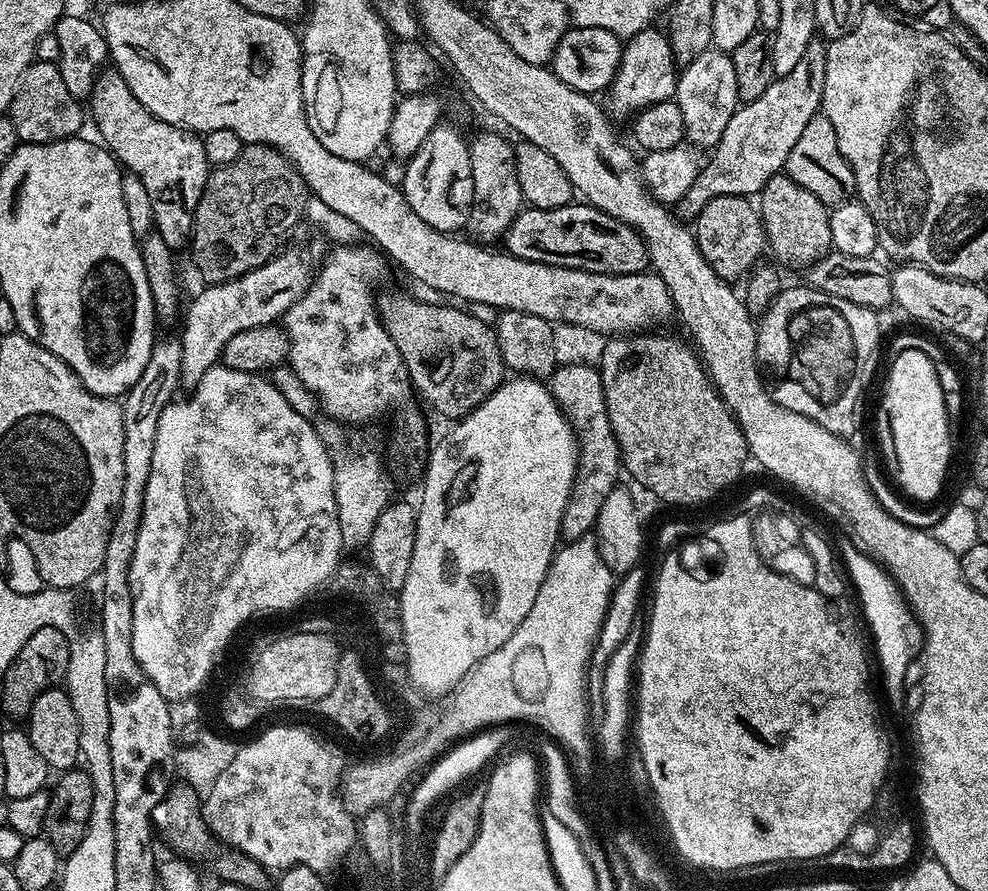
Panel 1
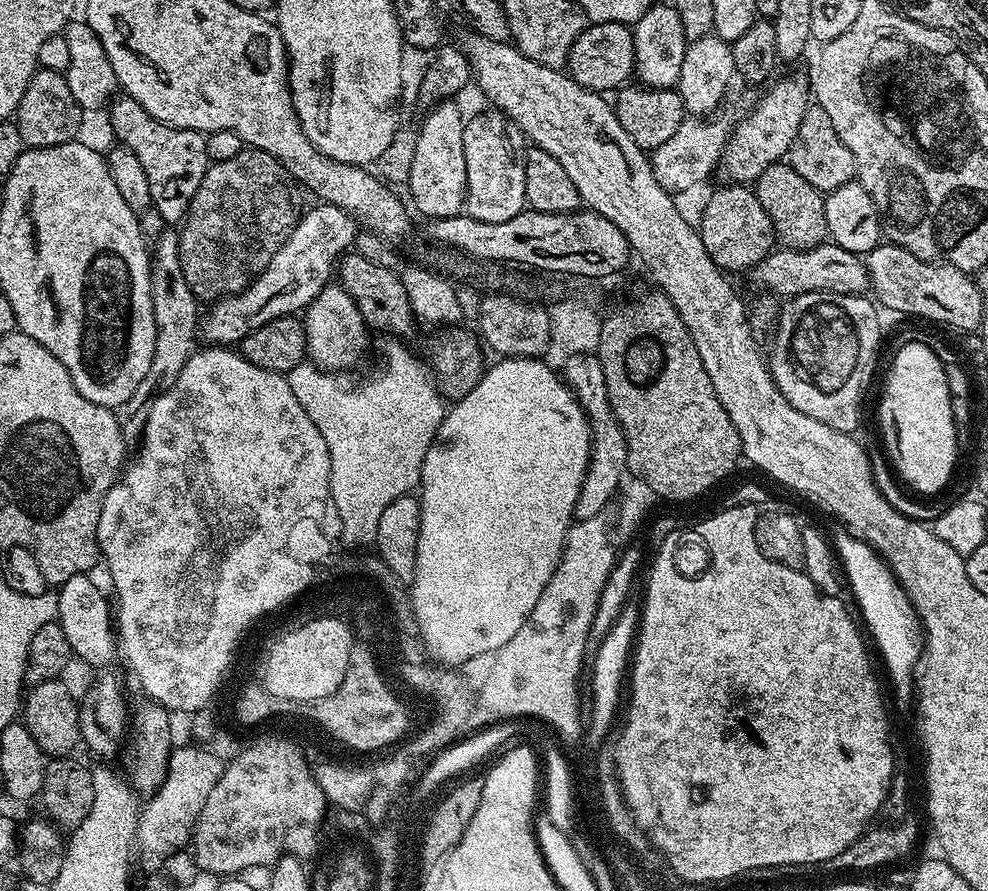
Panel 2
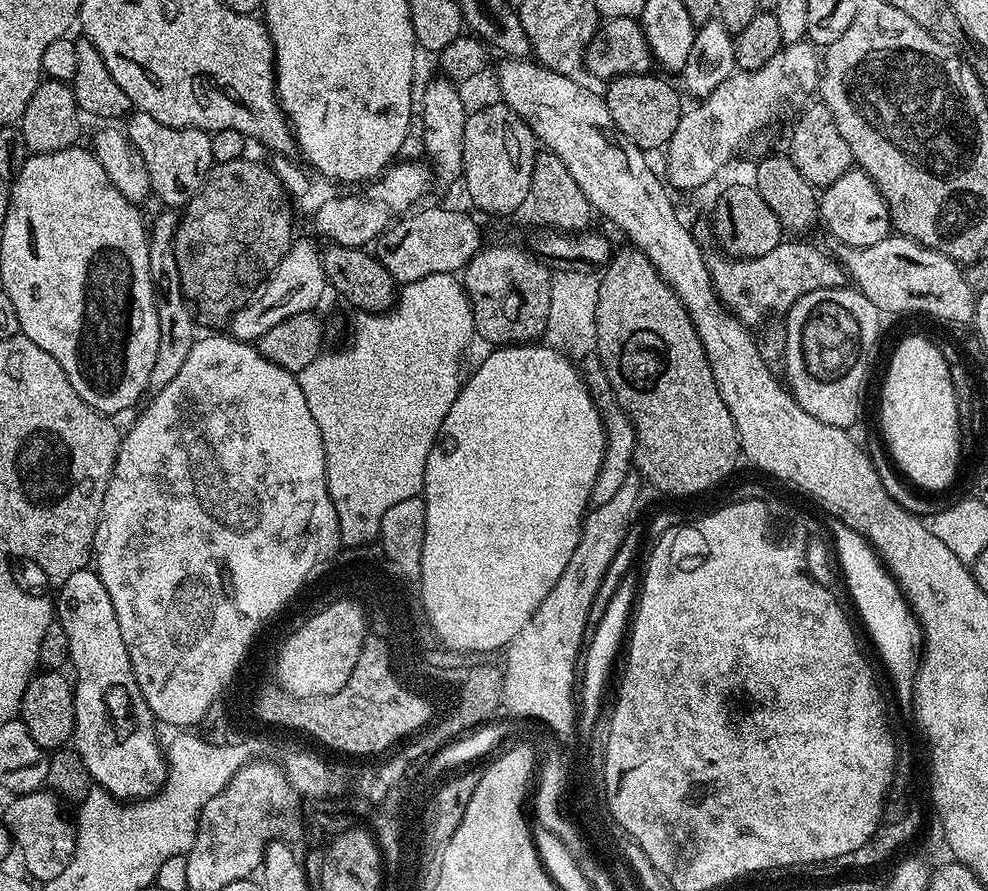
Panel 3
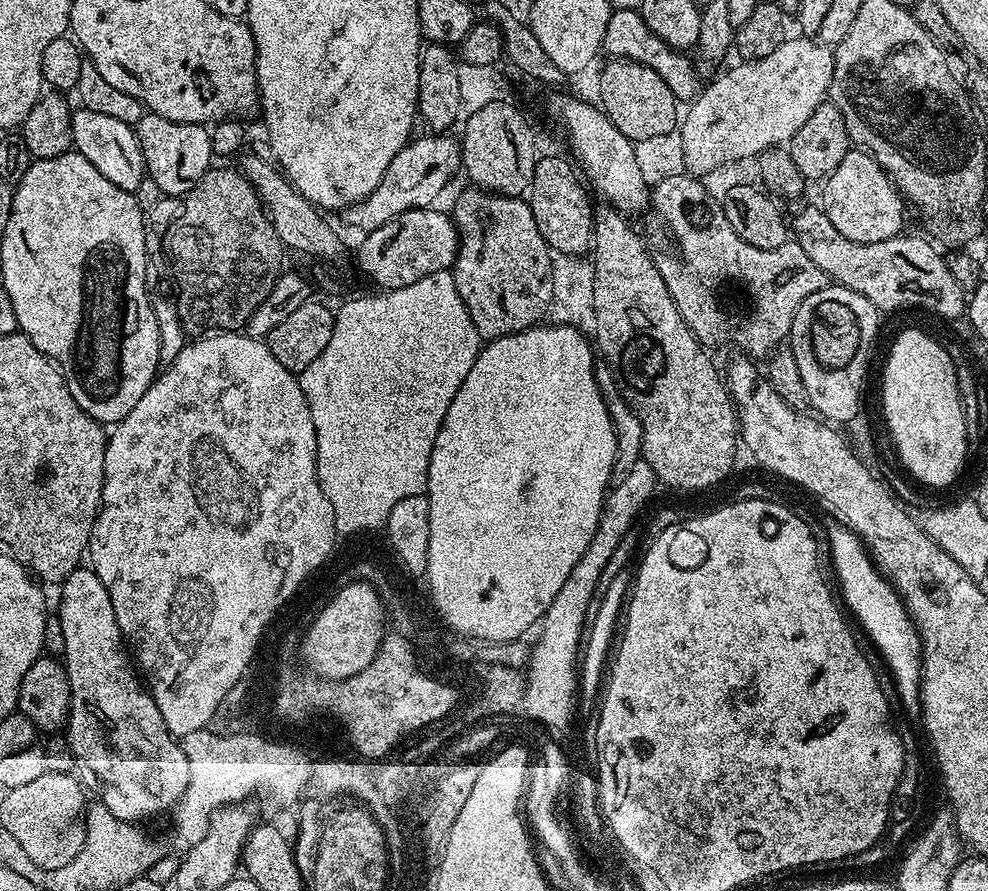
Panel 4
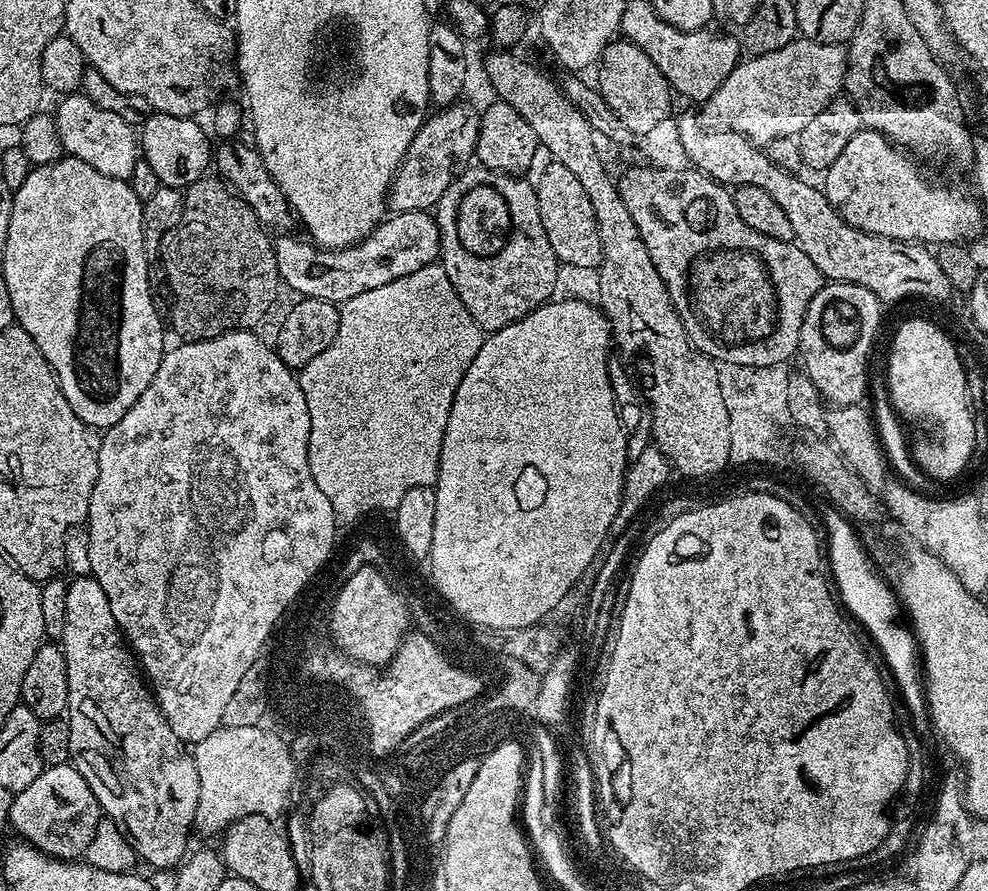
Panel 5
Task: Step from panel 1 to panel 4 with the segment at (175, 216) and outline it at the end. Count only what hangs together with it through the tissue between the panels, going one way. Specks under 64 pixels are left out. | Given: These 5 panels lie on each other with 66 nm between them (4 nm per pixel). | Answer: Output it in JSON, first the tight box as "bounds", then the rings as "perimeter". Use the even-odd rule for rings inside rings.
{"bounds":[134,111,213,196],"perimeter":[[[145,111],[144,117],[134,127],[142,146],[147,179],[158,182],[165,196],[187,196],[190,189],[213,167],[210,131],[205,125],[174,122],[170,118]]]}

